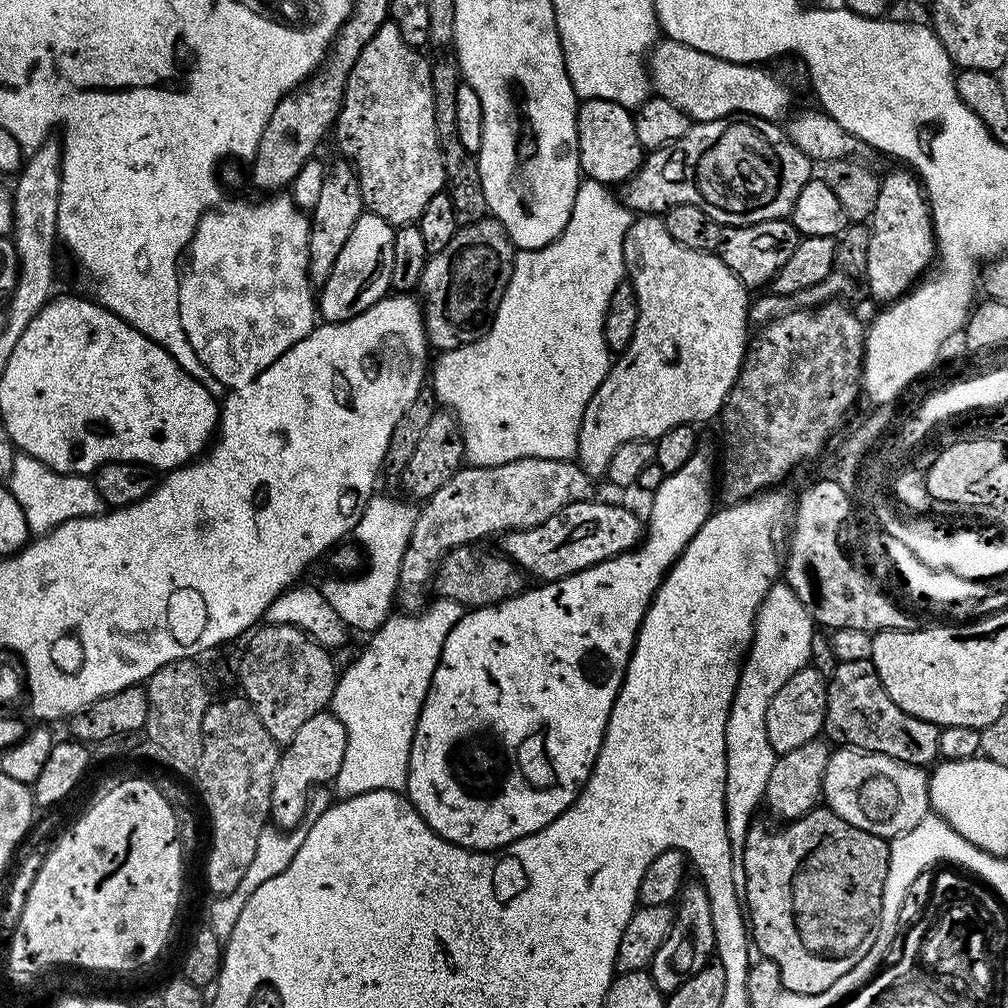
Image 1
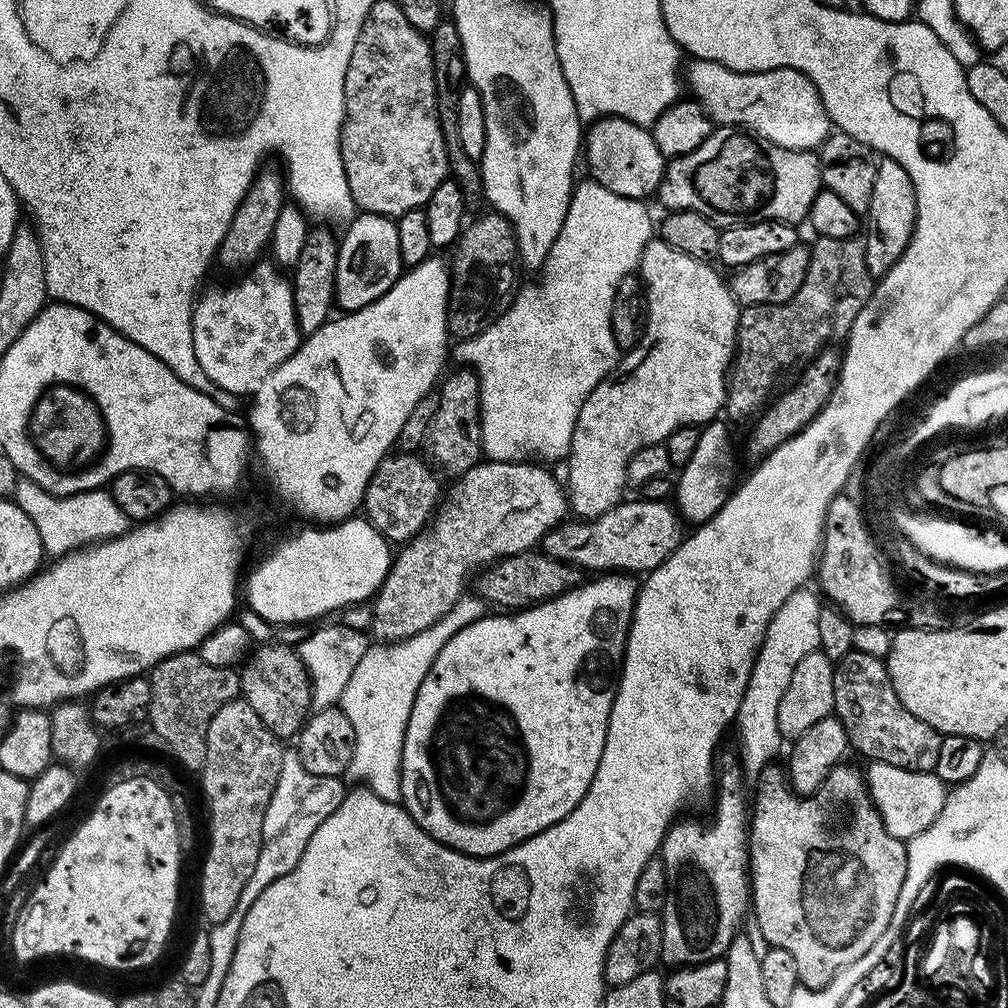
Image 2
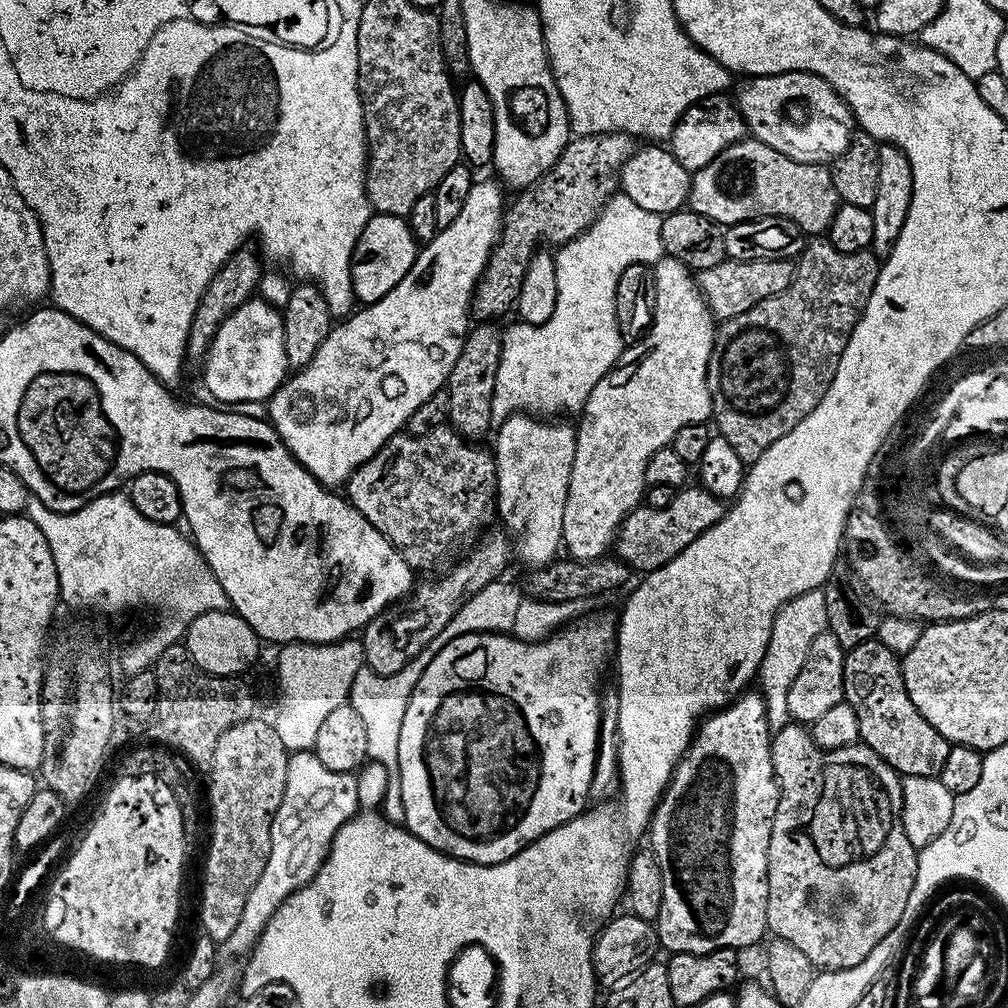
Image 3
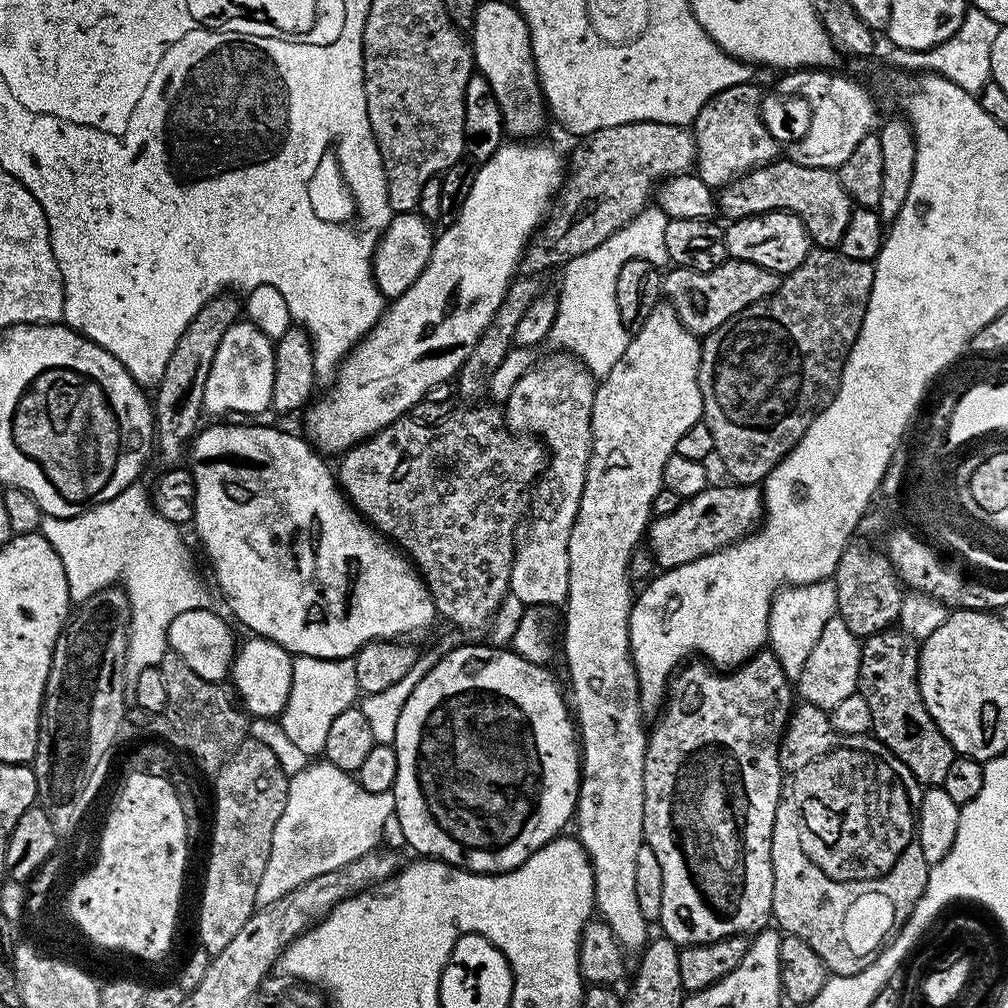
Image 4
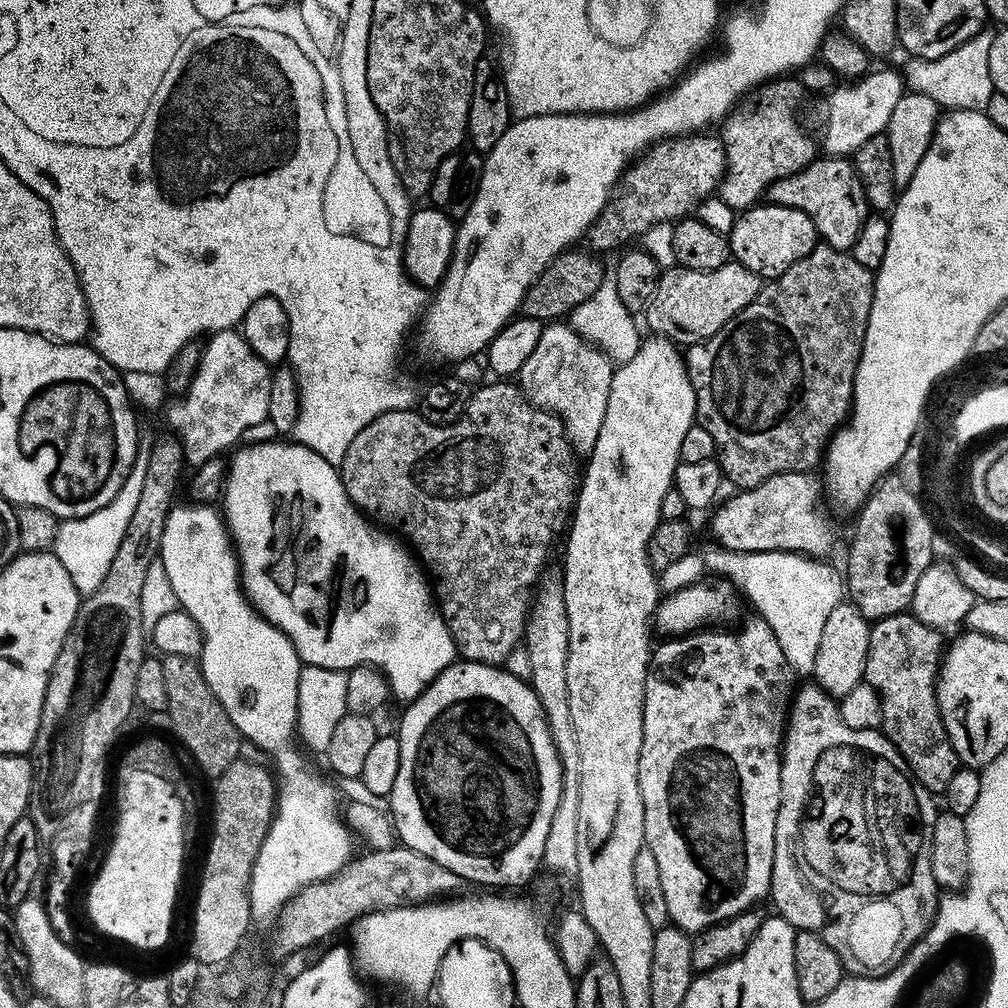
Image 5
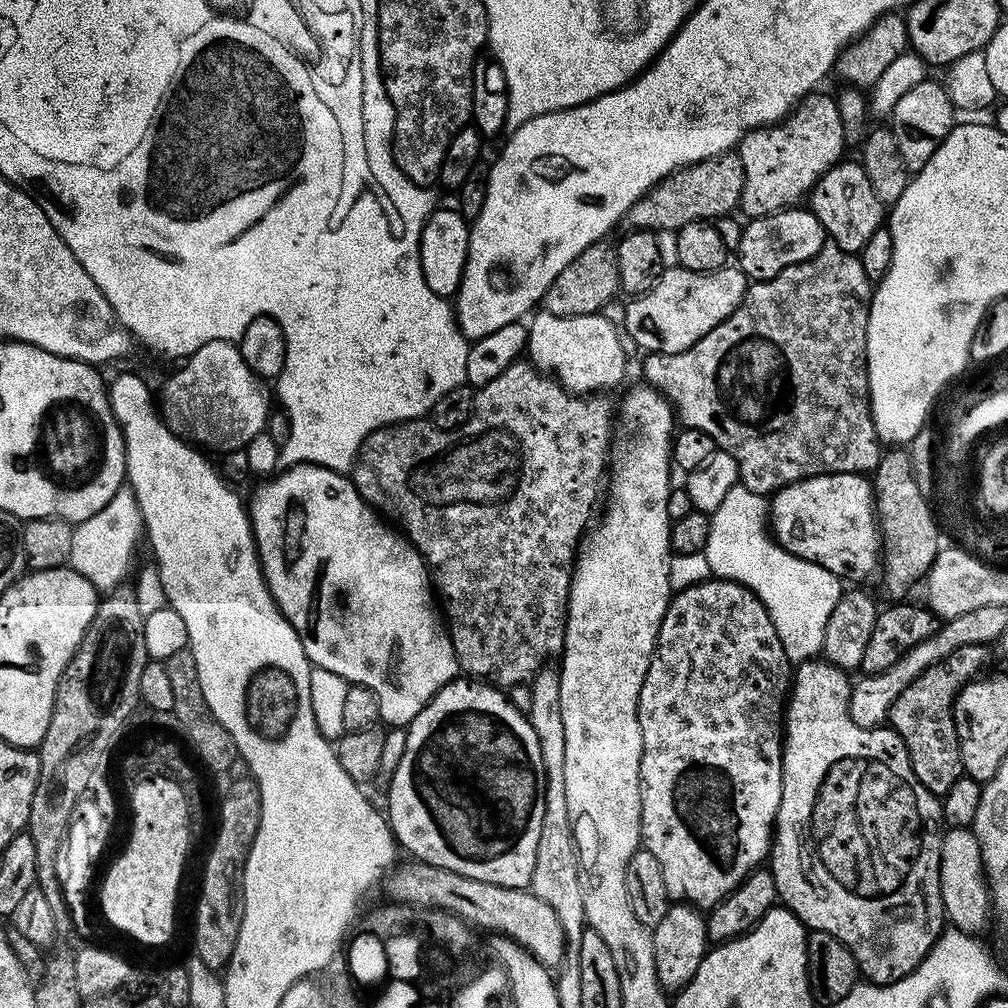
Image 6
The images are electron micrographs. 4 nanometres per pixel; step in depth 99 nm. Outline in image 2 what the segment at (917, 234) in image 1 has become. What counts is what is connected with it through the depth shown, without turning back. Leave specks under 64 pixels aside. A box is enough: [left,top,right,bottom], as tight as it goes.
[862,159,916,277]

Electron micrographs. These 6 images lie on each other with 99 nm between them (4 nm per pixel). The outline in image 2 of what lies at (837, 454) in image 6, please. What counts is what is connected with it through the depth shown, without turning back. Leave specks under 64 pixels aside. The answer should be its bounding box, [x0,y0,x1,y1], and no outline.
[726,236,874,420]

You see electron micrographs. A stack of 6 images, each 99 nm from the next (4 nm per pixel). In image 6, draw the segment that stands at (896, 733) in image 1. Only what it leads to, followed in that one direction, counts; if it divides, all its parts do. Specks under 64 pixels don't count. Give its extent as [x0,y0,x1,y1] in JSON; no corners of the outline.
[888,644,990,798]

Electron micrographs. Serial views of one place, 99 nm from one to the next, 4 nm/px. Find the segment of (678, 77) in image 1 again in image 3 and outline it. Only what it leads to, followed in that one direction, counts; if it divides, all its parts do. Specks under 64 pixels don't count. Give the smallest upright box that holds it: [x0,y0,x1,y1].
[734,72,852,166]

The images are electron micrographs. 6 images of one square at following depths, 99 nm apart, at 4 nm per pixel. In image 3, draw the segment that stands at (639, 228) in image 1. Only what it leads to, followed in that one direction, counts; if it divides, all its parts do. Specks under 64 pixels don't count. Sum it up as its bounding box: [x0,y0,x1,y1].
[562,255,717,560]

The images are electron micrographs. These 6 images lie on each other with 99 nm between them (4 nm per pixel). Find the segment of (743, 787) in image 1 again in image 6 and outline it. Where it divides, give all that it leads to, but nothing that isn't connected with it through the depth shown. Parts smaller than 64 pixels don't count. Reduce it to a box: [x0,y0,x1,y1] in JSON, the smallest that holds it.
[703,482,842,666]

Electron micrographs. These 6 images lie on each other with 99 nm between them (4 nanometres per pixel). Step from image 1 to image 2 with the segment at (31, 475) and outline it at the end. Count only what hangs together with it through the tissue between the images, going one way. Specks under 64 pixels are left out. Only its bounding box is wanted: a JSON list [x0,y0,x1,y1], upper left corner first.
[15,479,130,558]

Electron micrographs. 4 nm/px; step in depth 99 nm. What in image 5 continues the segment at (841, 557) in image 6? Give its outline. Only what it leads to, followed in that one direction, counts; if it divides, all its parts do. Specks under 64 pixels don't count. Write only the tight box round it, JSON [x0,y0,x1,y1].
[711,472,836,558]

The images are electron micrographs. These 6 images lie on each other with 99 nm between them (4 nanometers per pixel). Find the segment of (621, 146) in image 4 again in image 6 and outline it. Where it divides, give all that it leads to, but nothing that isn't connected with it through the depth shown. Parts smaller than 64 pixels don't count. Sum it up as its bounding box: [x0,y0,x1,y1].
[627,151,746,233]

